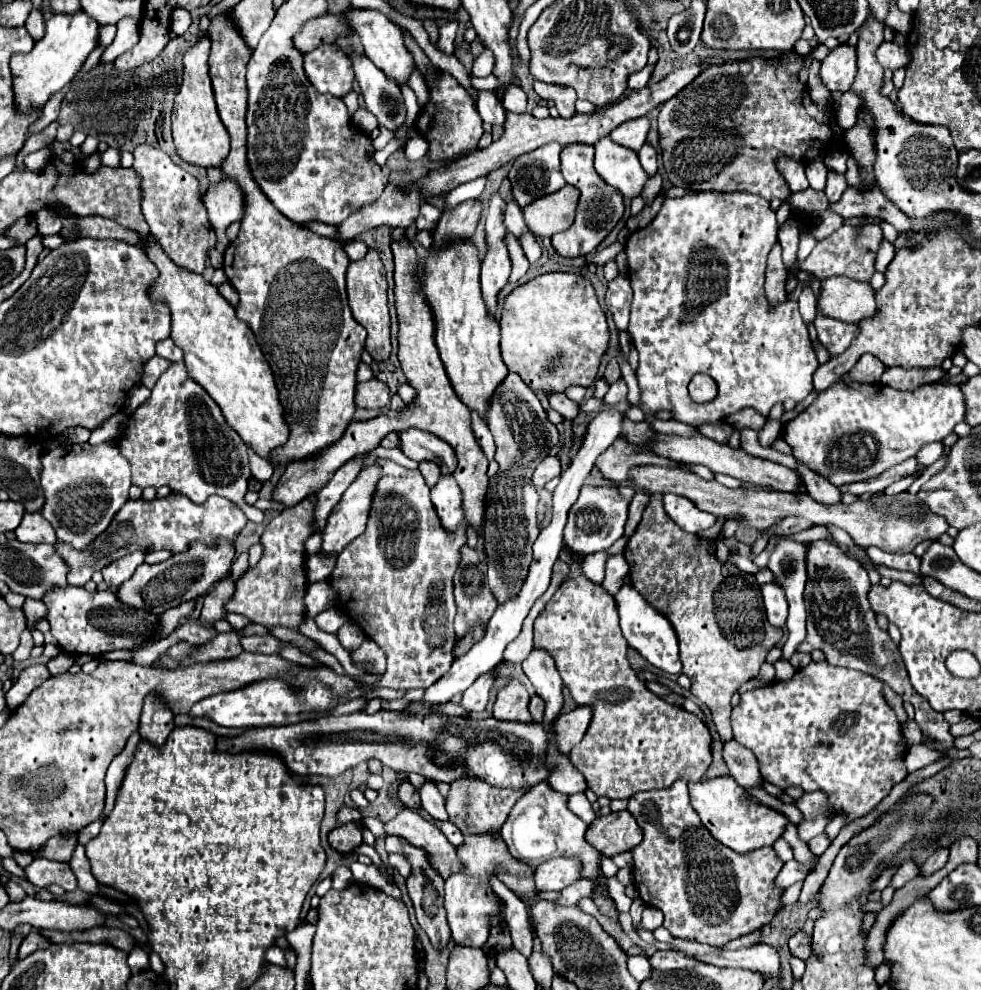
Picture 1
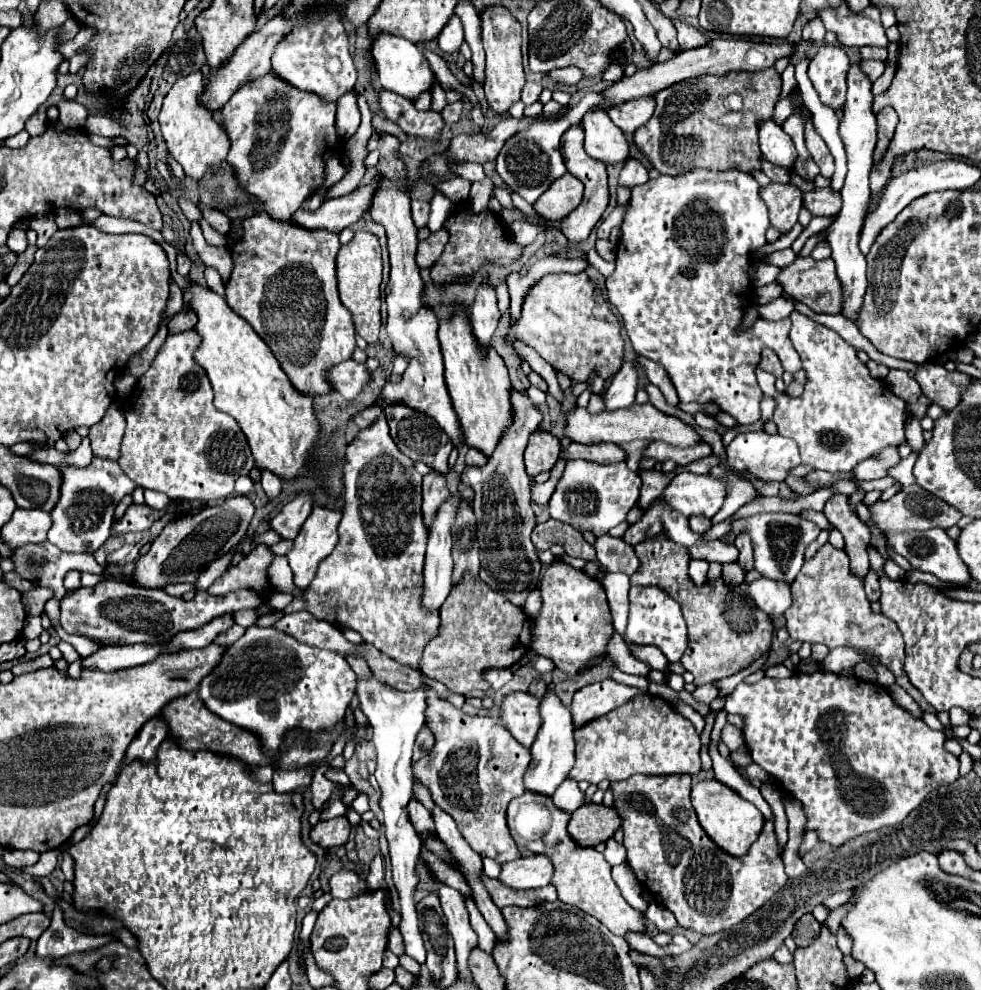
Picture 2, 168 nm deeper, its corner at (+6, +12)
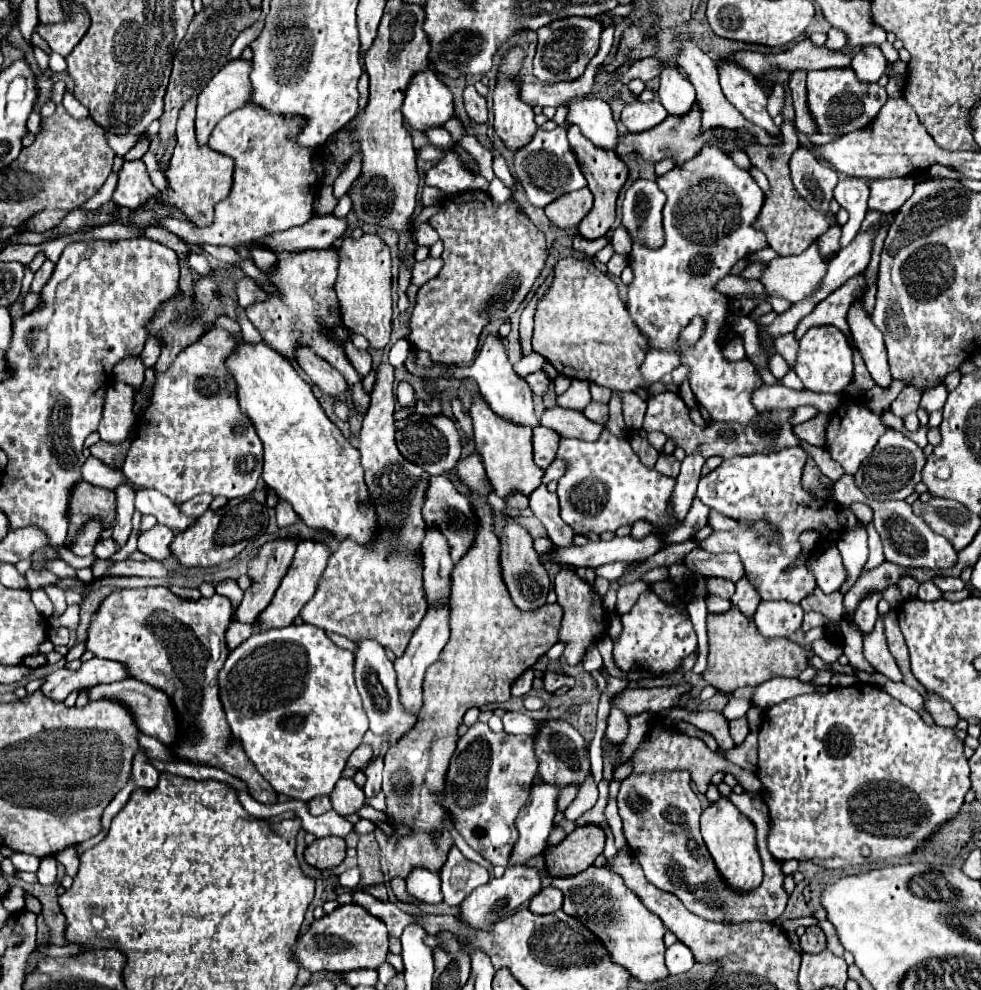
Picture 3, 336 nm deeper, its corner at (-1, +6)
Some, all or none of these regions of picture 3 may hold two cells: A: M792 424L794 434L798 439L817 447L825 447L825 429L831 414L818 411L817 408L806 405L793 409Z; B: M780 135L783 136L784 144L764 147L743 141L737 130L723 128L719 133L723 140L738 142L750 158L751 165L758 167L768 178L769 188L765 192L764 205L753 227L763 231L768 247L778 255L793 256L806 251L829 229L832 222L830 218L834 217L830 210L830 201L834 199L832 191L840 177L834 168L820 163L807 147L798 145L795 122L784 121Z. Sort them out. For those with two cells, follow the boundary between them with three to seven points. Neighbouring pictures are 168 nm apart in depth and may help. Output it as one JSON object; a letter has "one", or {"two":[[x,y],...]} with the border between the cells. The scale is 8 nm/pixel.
{"A":{"two":[[820,411],[811,418],[794,425]]},"B":{"two":[[799,146],[791,153],[787,163],[793,187],[811,206],[830,217]]}}

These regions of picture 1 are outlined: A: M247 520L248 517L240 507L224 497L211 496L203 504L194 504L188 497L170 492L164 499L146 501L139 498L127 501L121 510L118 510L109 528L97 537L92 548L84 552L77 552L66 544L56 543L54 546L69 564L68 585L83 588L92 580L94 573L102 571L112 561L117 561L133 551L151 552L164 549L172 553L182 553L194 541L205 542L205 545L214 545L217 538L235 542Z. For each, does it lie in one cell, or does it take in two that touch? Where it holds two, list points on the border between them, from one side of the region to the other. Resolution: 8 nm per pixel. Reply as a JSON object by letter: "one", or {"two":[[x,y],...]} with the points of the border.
{"A":"one"}

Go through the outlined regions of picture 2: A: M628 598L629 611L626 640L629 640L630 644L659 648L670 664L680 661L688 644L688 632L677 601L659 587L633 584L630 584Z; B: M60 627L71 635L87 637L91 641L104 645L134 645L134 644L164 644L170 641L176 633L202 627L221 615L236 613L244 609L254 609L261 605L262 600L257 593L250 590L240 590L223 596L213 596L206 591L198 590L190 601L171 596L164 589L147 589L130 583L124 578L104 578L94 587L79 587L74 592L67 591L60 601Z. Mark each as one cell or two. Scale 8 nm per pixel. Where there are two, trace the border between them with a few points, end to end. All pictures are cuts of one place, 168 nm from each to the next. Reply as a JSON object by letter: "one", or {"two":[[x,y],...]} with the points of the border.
{"A":"one","B":"one"}

